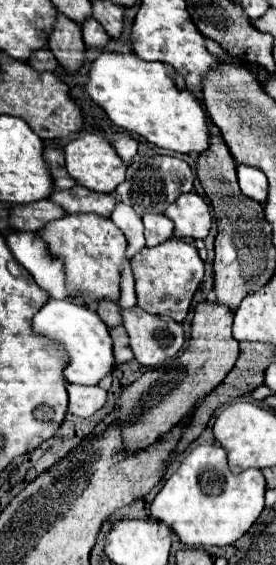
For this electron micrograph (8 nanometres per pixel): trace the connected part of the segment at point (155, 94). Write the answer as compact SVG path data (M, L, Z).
M101 51L97 59L91 61L87 83L83 91L107 113L107 117L121 129L129 133L137 133L145 137L149 143L177 151L177 153L201 153L209 145L209 131L207 131L207 119L201 109L201 103L197 97L193 97L189 91L181 89L177 81L183 81L181 77L175 77L175 71L163 63L157 61L143 61L133 53L109 53Z

